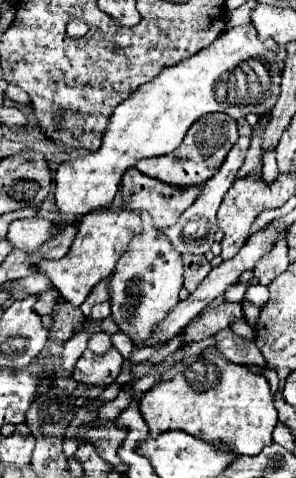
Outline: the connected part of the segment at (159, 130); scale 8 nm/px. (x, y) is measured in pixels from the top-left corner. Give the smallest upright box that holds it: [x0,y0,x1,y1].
[55,25,275,233]

